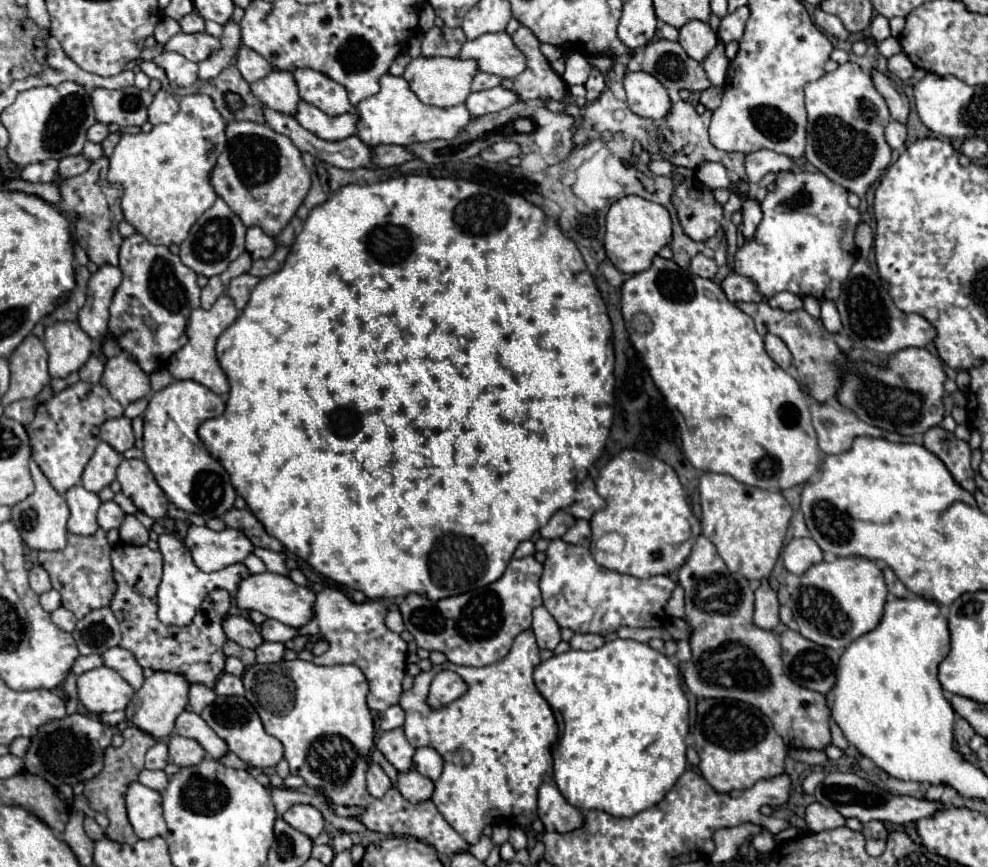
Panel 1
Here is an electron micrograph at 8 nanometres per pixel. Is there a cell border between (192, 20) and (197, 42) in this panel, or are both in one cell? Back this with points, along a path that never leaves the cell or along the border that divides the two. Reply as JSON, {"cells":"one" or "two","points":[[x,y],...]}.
{"cells":"two","points":[[181,32],[188,34],[205,32]]}

